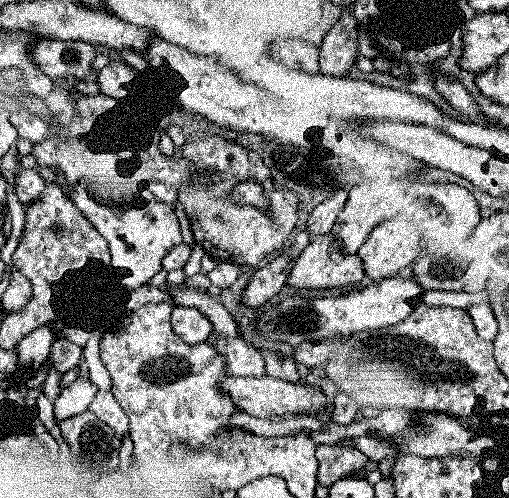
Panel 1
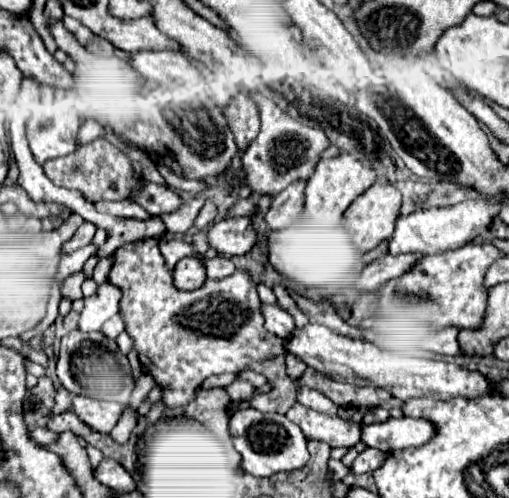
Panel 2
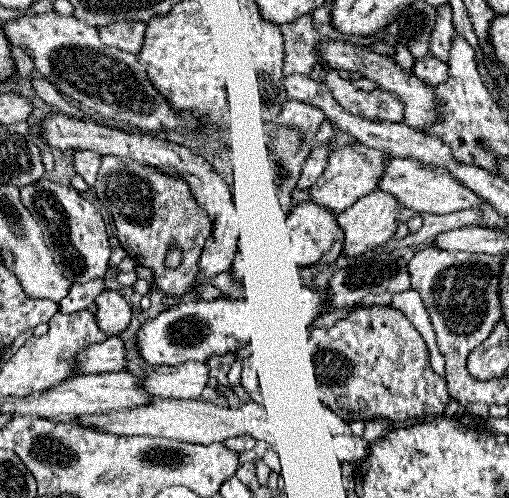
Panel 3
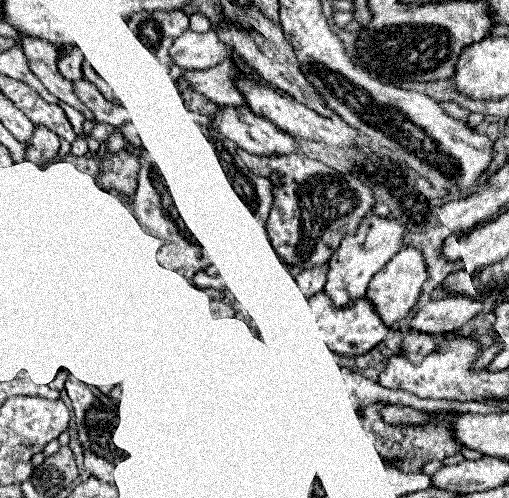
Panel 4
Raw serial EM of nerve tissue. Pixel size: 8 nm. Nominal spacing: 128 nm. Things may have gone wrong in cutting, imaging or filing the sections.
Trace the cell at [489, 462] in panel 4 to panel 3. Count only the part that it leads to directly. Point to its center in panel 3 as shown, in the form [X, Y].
[235, 494]

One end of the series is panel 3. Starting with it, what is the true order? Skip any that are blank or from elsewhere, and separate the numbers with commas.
3, 1, 2, 4

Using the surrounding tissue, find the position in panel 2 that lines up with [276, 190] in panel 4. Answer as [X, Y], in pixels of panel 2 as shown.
[242, 137]

